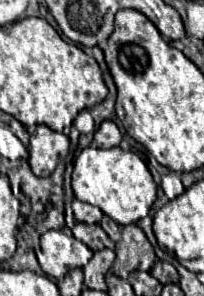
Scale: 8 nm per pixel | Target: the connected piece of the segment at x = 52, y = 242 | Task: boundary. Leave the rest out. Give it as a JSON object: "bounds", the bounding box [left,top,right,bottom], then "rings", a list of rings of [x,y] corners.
{"bounds":[40,231,92,279],"rings":[[[46,231],[40,237],[40,249],[44,255],[40,267],[54,279],[62,279],[74,267],[84,267],[92,257],[92,251],[82,241],[64,231]]]}

